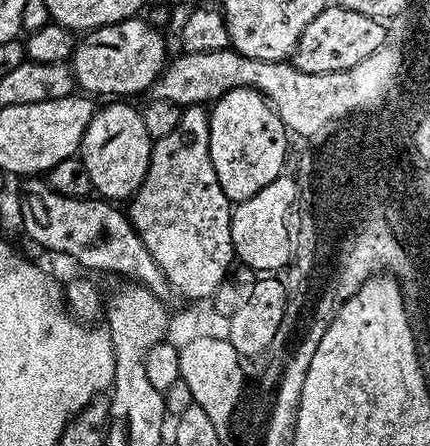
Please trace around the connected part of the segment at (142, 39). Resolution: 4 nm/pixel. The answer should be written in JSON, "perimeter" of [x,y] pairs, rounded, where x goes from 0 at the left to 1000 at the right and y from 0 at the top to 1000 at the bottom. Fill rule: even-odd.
{"perimeter":[[[328,36],[205,70],[191,83],[198,87],[191,94],[186,87],[170,108],[165,155],[172,186],[207,215],[300,215],[291,211],[349,204],[393,135],[377,76],[367,61]]]}

